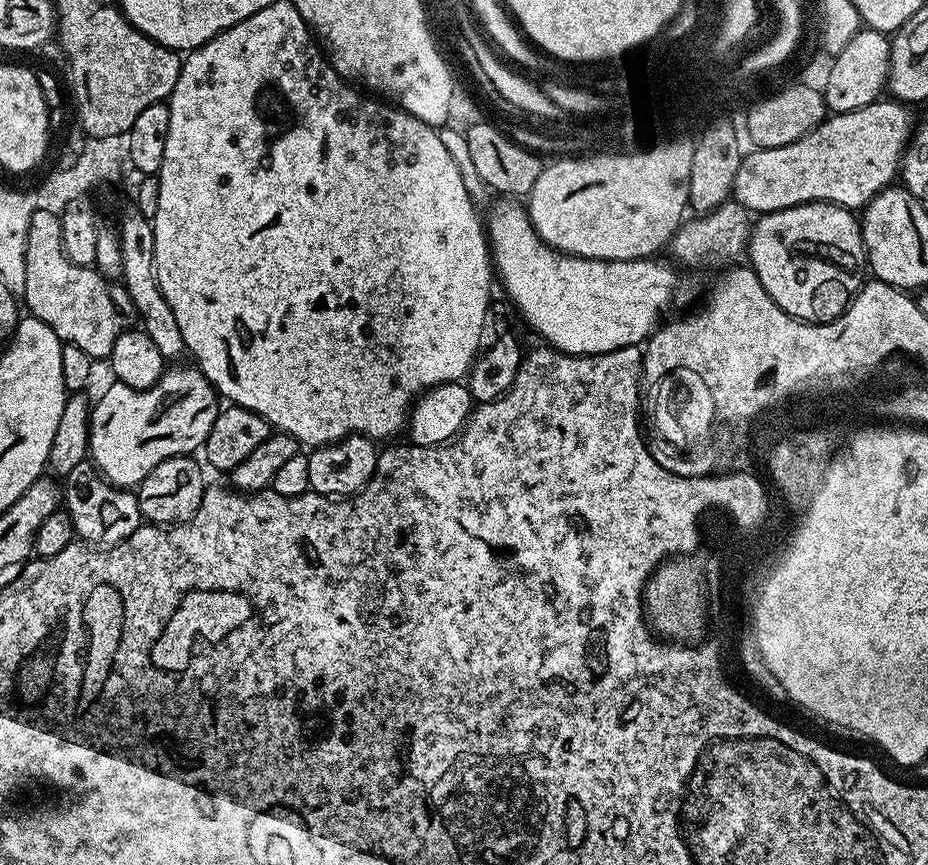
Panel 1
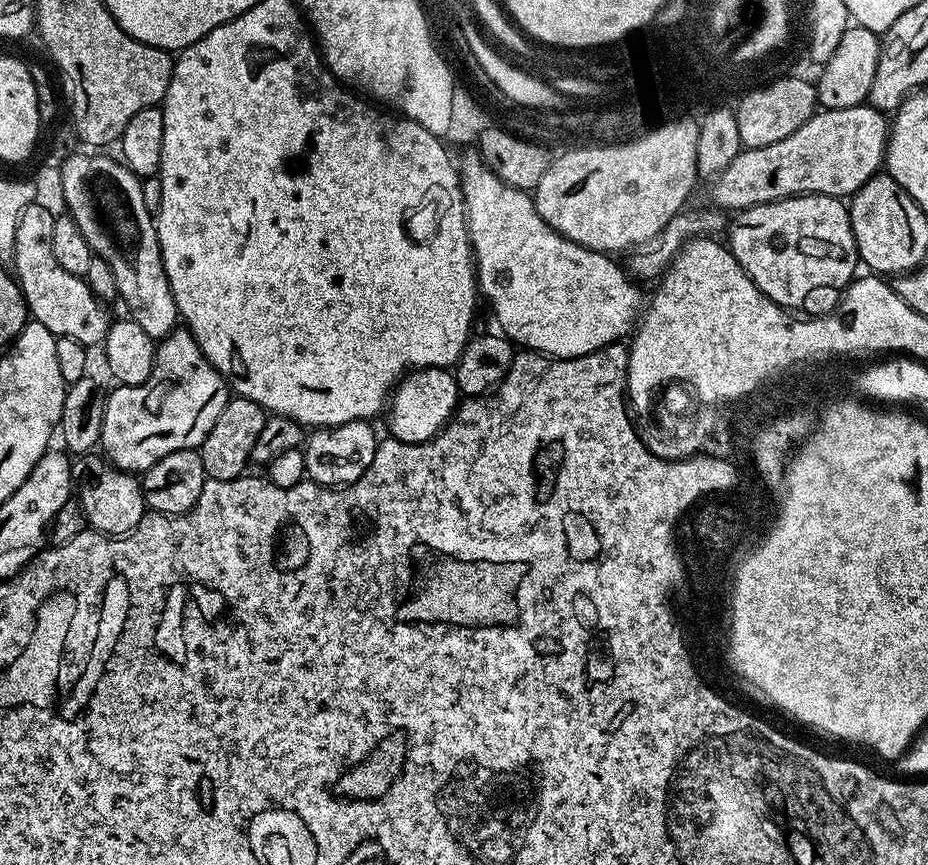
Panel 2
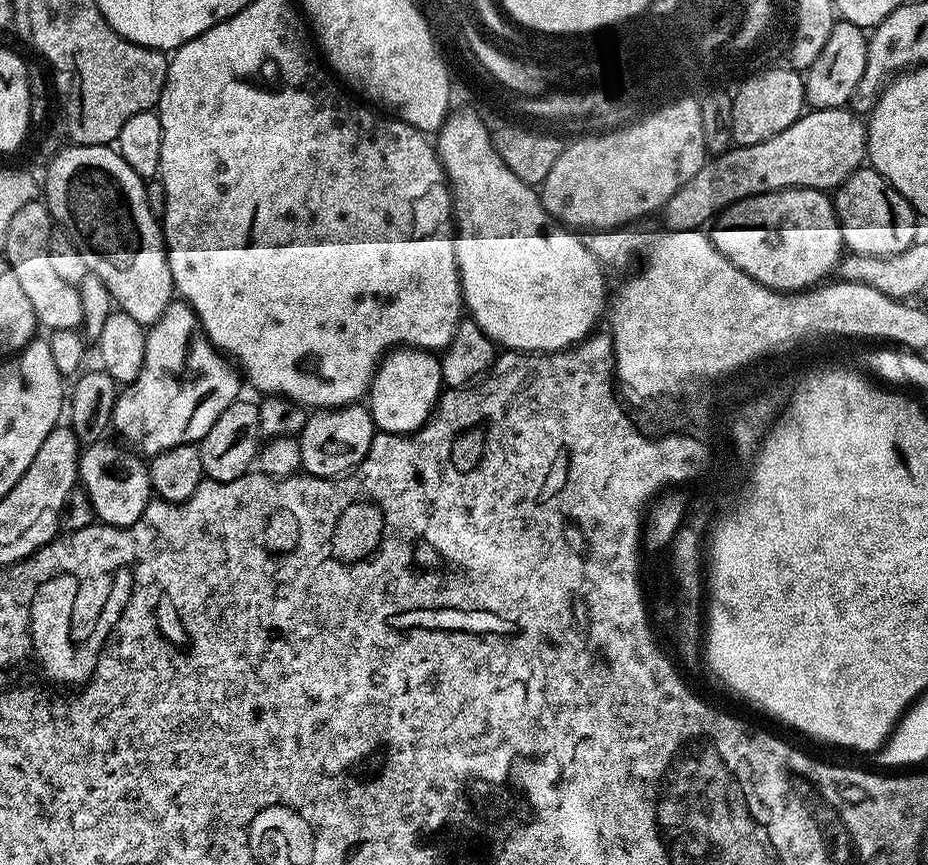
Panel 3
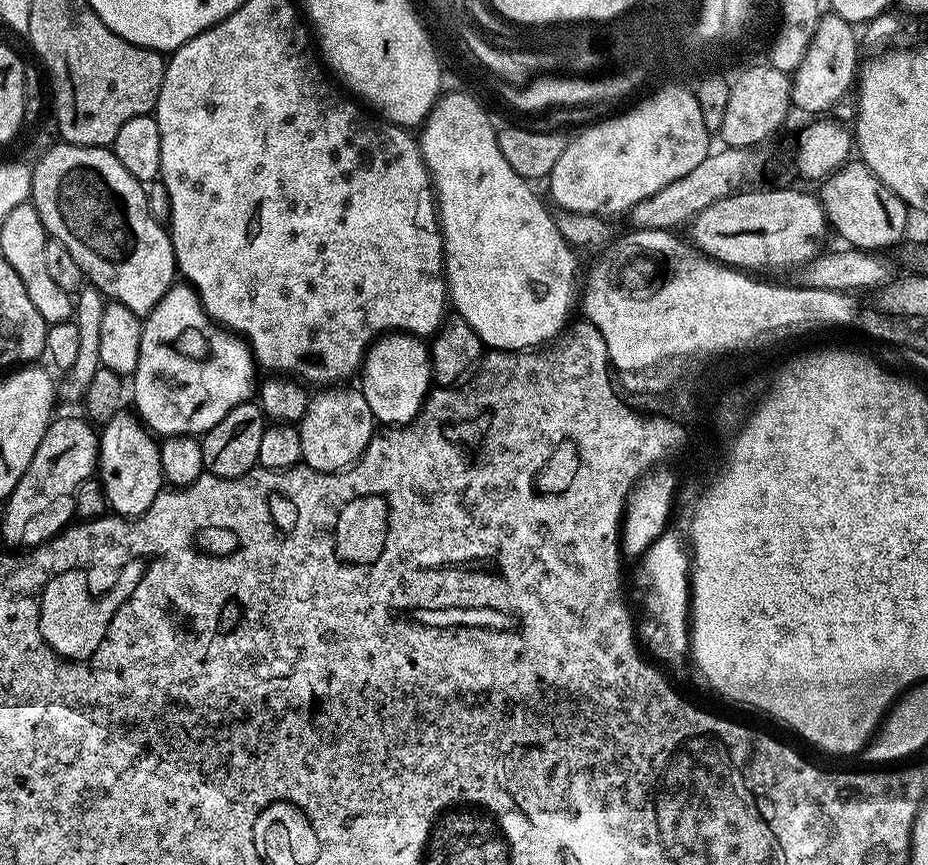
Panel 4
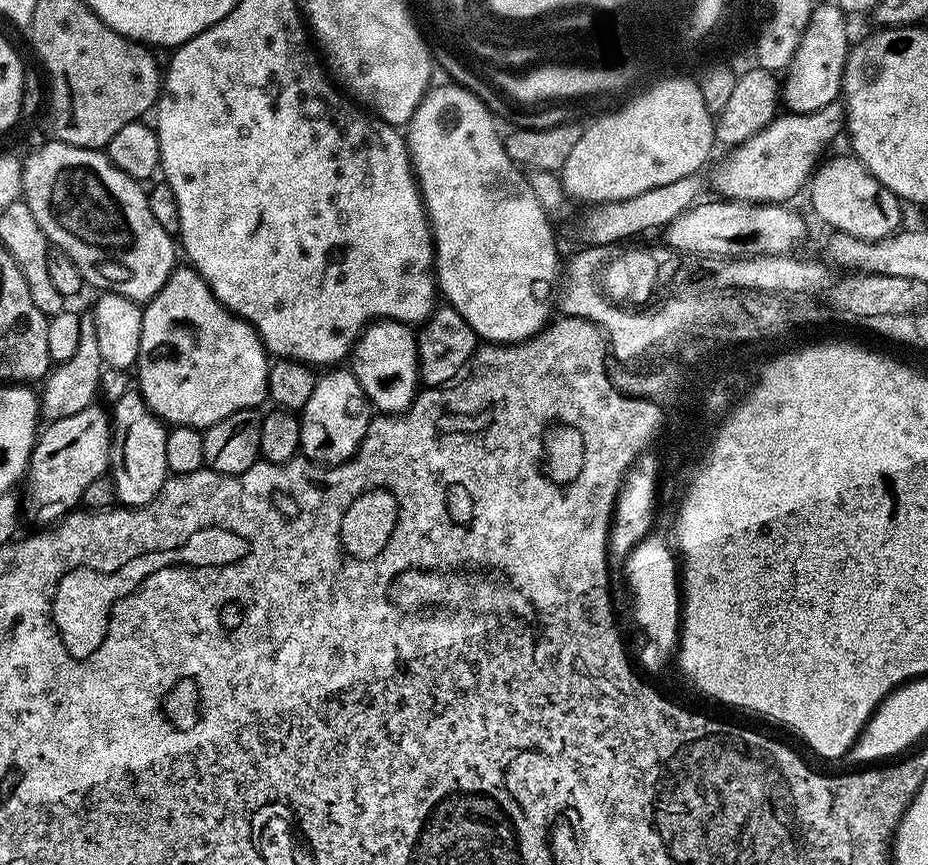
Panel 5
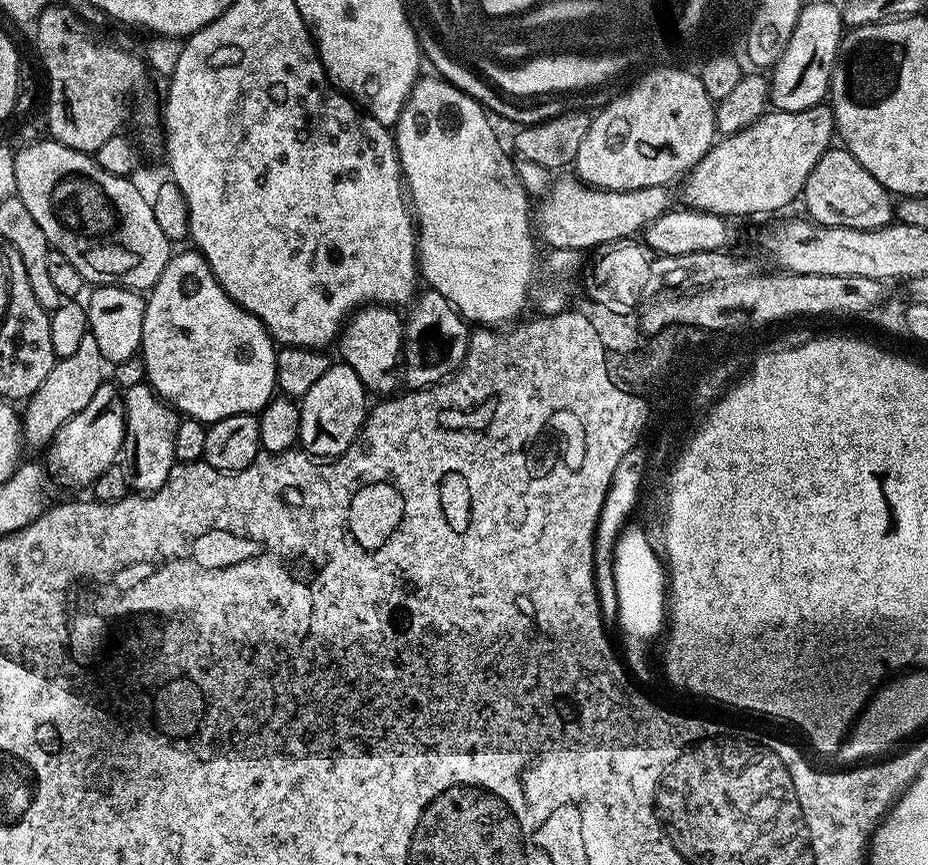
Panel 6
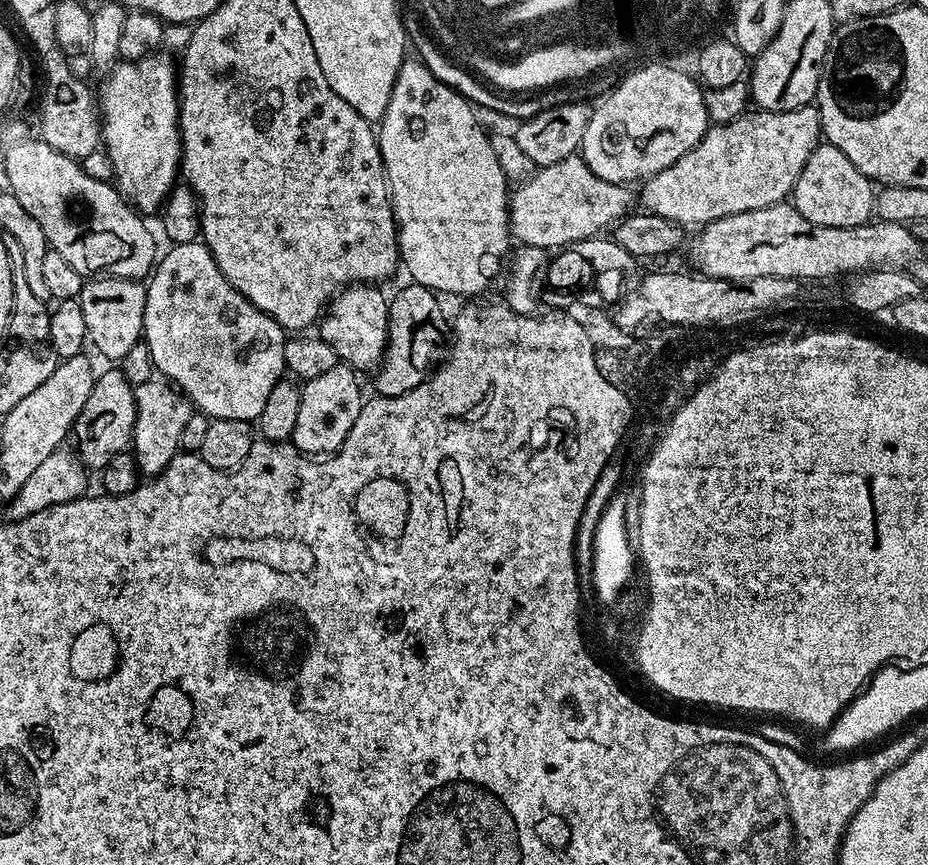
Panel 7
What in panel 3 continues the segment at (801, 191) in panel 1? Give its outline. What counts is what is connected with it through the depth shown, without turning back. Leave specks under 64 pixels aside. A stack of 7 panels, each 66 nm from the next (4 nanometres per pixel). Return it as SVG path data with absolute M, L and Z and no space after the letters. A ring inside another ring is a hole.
M812 108L782 134L766 142L733 146L709 159L662 209L665 229L703 229L708 219L719 217L724 209L740 200L784 188L818 188L835 190L844 184L866 160L868 130L857 113L843 108Z

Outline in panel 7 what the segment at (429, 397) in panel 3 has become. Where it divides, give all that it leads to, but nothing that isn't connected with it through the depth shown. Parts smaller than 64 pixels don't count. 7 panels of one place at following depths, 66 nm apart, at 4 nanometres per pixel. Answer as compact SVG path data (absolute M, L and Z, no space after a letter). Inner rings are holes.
M354 284L345 288L328 305L318 324L320 339L325 340L330 350L334 350L337 361L347 364L349 368L355 368L360 374L379 369L388 345L390 300L387 295L384 297L378 289L379 287L371 284Z

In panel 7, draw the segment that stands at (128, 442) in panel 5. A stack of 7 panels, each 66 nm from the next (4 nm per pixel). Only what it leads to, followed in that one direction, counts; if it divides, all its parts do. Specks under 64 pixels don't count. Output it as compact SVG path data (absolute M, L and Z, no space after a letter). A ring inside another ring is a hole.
M153 378L150 382L135 385L136 422L131 447L134 449L136 464L145 477L155 478L166 470L166 466L181 451L182 429L191 418L194 405L175 384Z

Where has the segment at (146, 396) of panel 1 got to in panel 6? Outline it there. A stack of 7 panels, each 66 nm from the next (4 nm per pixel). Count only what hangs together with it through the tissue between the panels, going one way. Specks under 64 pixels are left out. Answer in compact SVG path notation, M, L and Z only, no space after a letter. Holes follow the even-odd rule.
M195 250L189 252L177 251L169 260L166 270L162 270L162 274L158 278L158 282L147 293L146 303L144 306L144 321L142 322L142 338L140 339L139 355L144 361L144 374L147 383L153 392L160 397L161 400L172 405L177 413L183 414L185 417L193 420L200 420L203 424L210 425L215 420L222 418L230 418L234 414L246 414L251 416L258 414L261 410L271 402L276 387L276 353L277 345L269 334L267 326L254 314L250 314L238 302L234 302L226 294L226 290L216 281L216 276L210 270L210 266L204 257Z

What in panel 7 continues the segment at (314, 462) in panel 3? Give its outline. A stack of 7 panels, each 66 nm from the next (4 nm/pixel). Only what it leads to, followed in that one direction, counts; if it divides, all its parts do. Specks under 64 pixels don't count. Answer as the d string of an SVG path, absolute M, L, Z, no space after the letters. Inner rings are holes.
M338 362L334 370L326 370L326 374L318 374L318 378L303 381L302 406L298 406L298 422L290 441L299 452L312 458L324 458L342 447L366 403L366 396L360 393L359 379L355 368Z

